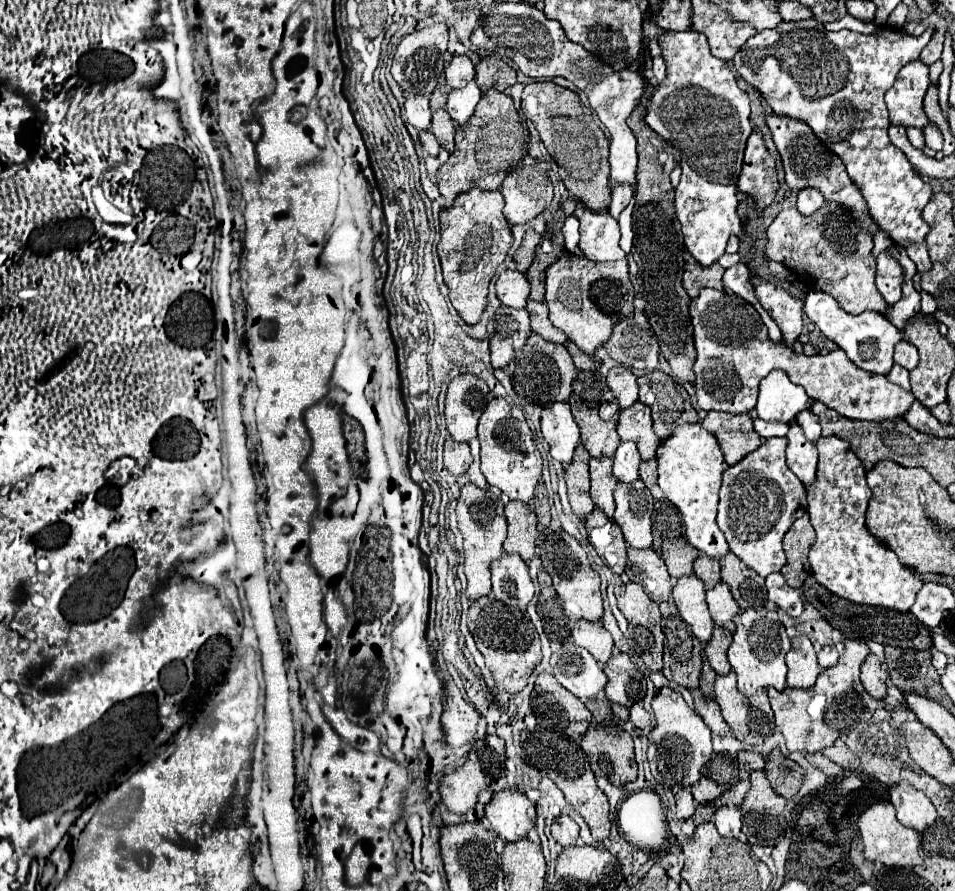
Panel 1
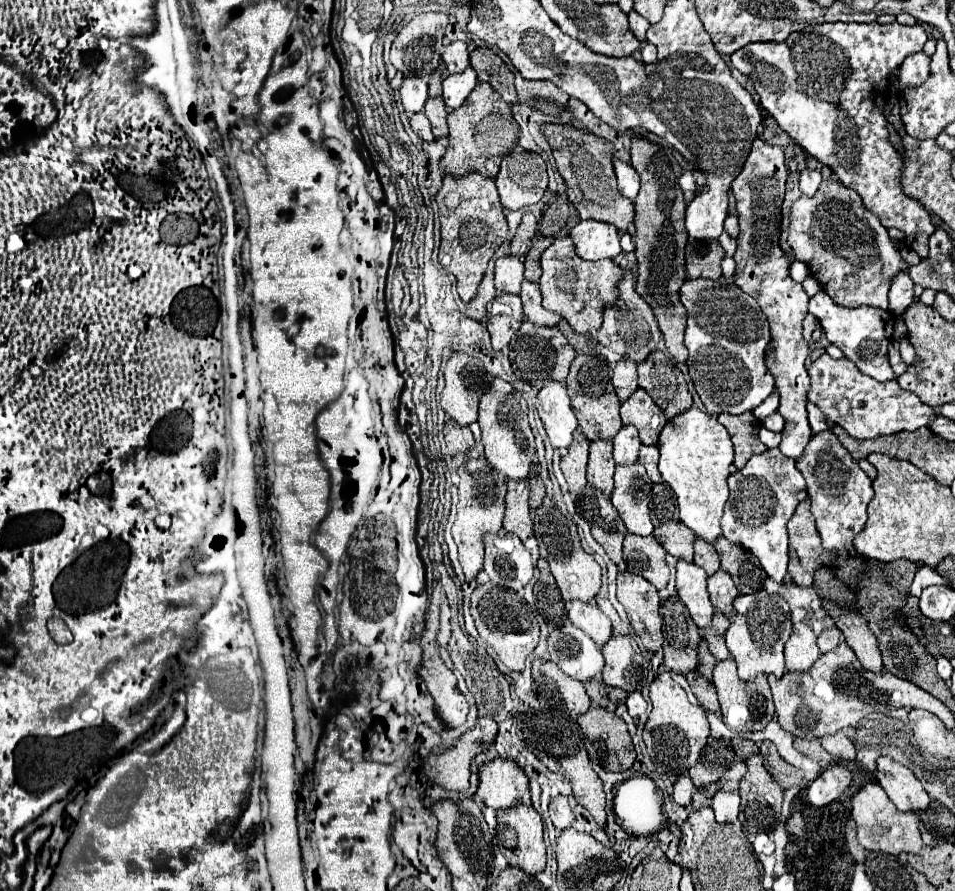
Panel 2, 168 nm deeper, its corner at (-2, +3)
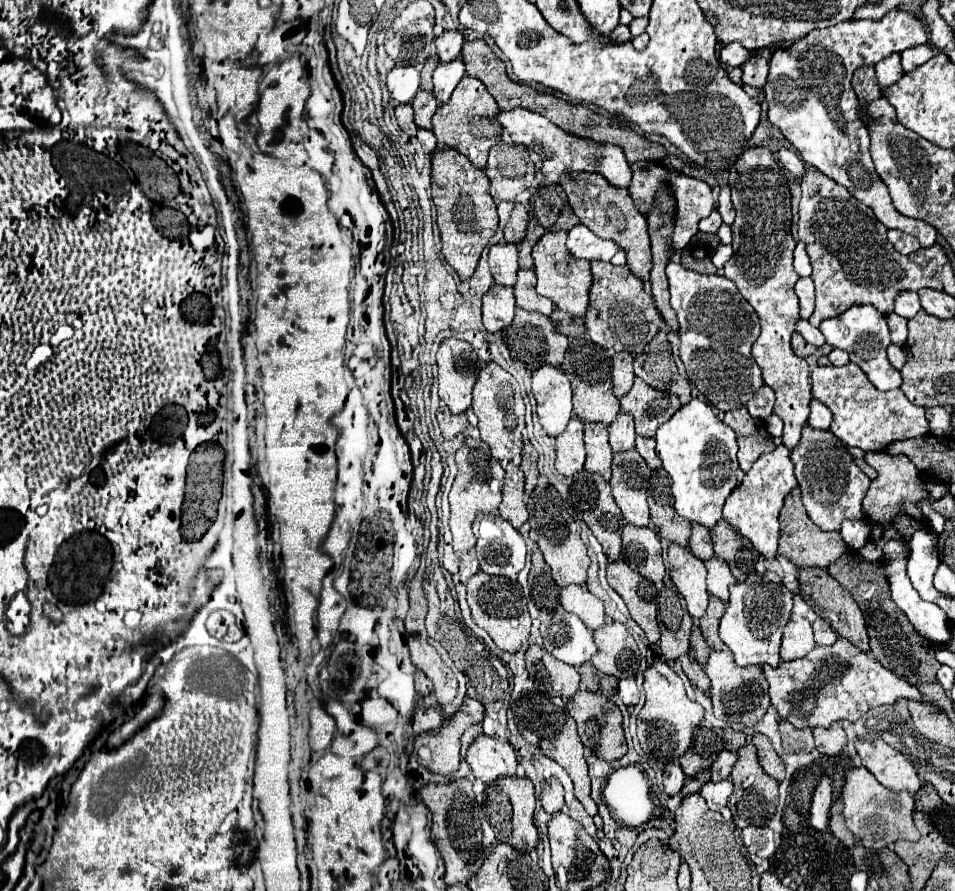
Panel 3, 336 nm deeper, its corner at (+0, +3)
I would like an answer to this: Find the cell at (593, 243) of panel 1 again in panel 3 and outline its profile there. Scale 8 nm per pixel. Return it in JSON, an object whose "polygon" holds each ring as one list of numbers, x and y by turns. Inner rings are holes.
{"polygon":[[575,225,569,231,567,237,567,249,571,251,571,255,575,255,577,259,599,259,599,261,609,261,615,253,617,253,617,243,615,241,607,241,597,237,591,229,587,229,585,225]]}

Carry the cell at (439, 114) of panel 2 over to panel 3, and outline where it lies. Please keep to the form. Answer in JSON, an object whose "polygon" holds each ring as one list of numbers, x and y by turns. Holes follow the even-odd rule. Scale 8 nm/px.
{"polygon":[[419,89,419,93,415,95,415,101,411,105,415,111,415,125,421,129,431,129,431,117,437,109,437,101,435,101,433,93]]}

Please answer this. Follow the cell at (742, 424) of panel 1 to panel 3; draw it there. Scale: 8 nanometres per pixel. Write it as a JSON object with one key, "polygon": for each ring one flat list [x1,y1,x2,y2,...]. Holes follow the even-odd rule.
{"polygon":[[745,405,739,409,727,411,723,421,727,421,727,425,737,433,737,443,739,443,737,457,743,471,749,471,763,453,769,453,775,449,775,443,767,433,763,421,753,419]]}

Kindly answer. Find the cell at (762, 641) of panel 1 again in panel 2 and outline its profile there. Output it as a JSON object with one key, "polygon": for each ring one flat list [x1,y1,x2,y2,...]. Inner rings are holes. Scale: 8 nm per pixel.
{"polygon":[[761,589,751,595,739,595,735,601,735,611,735,621,727,629,725,639,731,657,737,661,739,677,743,681,753,681,753,677,757,677,759,673,773,673,775,677,781,677,785,673,783,645,791,633,789,605,779,595,767,595]]}

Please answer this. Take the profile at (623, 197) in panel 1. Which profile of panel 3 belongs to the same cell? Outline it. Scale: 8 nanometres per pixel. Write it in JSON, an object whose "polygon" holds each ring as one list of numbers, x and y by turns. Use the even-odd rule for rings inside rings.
{"polygon":[[523,107,501,111,497,115,497,121,501,123,503,129,509,131,513,143,523,145,527,151,531,151,531,153,535,153,539,157,541,173,551,183,559,183,559,177,563,173,569,173,575,179,581,171,585,171,585,173,587,171,589,173,599,173,613,187,627,187,629,181,631,181,629,163,627,163,623,151,619,147,615,147,615,145,599,145,599,143,593,143,591,139,579,139,579,137,563,131,561,127,553,125,543,115,533,113,529,109,523,109]]}

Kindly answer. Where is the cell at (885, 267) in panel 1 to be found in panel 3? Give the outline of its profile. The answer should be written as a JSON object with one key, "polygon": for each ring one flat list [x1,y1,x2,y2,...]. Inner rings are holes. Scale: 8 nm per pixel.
{"polygon":[[905,291,905,293,899,293,899,297,895,299,895,313,905,317,905,319,911,319,917,315,917,311,921,309,921,303,919,303,919,295,913,293,913,291]]}

